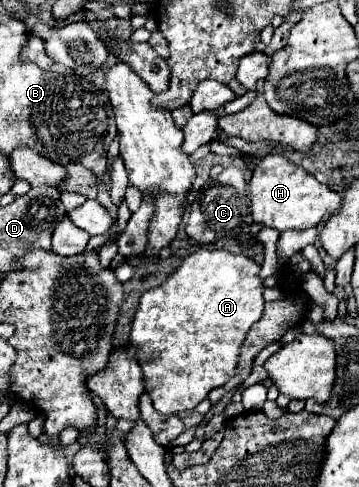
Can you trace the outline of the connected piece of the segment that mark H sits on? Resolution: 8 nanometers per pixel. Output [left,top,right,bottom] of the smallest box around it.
[249,154,343,230]

